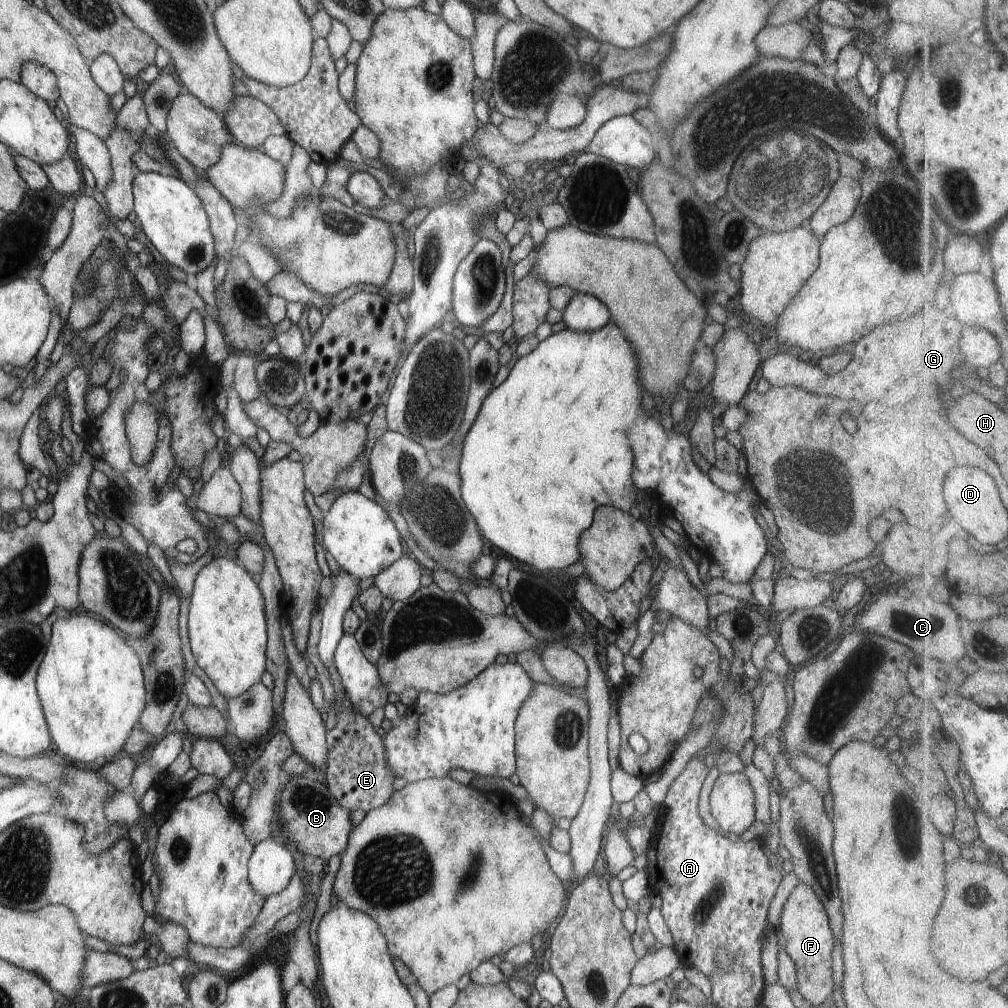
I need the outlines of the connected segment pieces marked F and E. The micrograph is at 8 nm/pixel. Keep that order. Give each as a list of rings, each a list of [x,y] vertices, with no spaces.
[[[799,882],[791,889],[791,894],[785,899],[780,912],[779,926],[786,941],[785,950],[794,962],[796,990],[813,1007],[826,1003],[830,1000],[831,991],[834,989],[831,979],[834,934],[821,901],[808,884]]]
[[[349,707],[336,708],[334,710],[337,710],[337,723],[331,730],[326,731],[327,758],[324,768],[325,784],[331,796],[333,796],[341,808],[346,808],[350,811],[359,808],[359,810],[363,810],[366,813],[371,809],[377,808],[388,799],[388,796],[393,792],[391,783],[394,776],[384,759],[382,739],[375,733],[375,728],[368,721],[368,717],[364,717],[357,711],[349,710]]]

